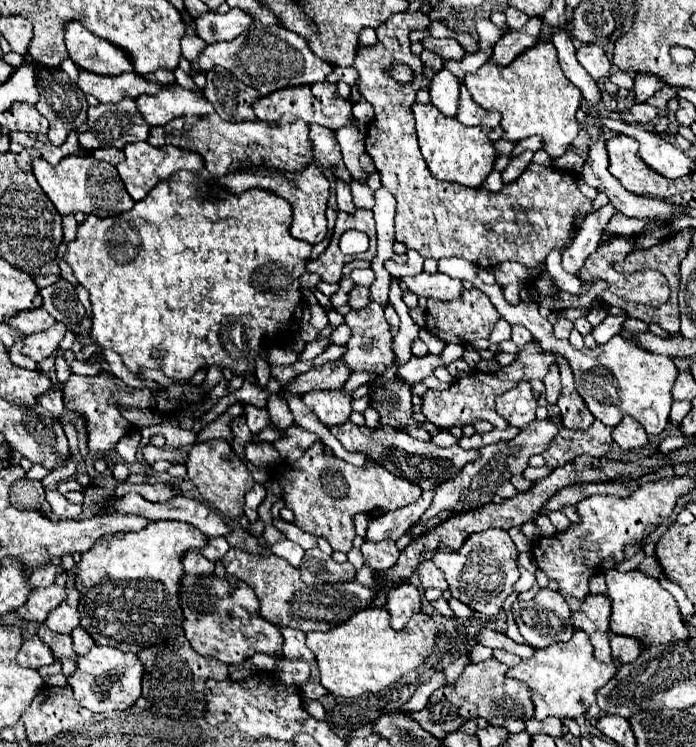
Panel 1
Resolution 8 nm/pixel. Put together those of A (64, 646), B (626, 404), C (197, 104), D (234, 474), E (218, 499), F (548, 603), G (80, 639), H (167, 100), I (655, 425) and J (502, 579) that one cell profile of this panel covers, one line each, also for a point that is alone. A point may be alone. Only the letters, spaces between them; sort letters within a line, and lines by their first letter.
A
B I
C H
D E
F
G
J

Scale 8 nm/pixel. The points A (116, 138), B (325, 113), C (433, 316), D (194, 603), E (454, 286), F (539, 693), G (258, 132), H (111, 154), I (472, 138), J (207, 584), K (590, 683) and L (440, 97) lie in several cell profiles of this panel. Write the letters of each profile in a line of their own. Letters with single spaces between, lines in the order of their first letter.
A
B
C
D J
E
F K
G
H
I
L

